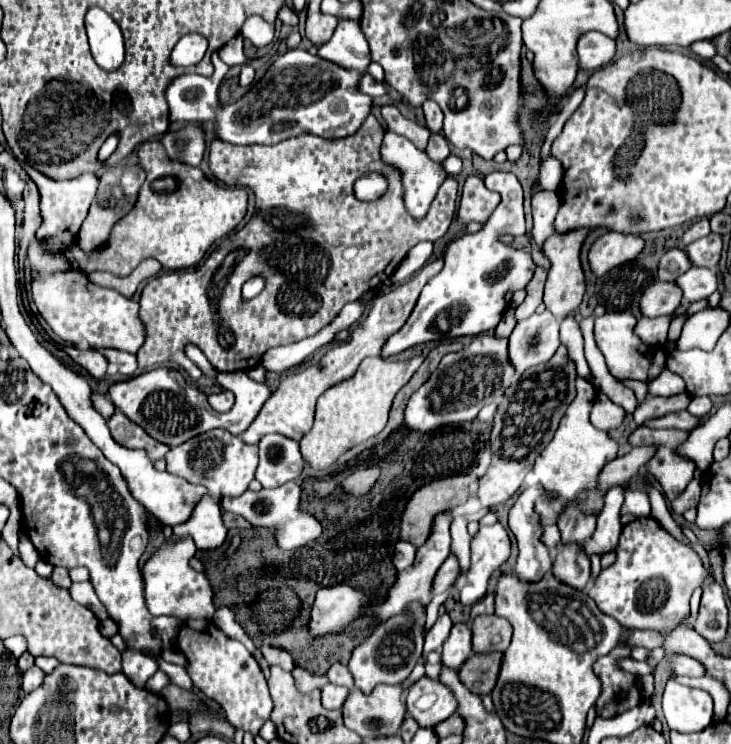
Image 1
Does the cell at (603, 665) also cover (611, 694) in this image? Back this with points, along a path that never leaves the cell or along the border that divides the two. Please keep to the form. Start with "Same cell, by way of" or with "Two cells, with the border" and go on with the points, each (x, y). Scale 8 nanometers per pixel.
Same cell, by way of (606, 680)

